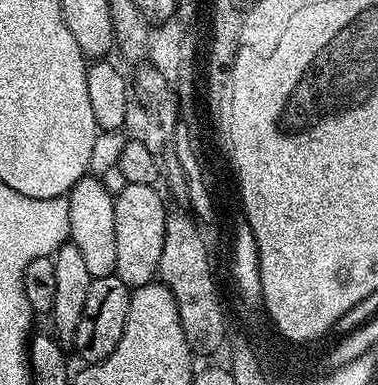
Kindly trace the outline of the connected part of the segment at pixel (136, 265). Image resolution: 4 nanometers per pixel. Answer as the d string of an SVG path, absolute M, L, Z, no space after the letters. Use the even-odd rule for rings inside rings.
M128 185L115 199L115 226L117 227L117 263L114 276L122 279L129 287L149 285L156 280L161 263L161 251L165 247L165 227L167 226L168 206L163 206L160 190L153 185Z

